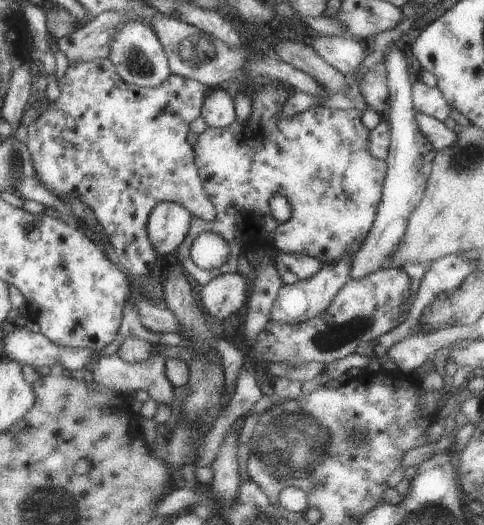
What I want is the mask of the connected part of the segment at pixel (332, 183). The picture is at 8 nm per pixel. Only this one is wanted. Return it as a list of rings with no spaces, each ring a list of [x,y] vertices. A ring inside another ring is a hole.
[[[278,83],[257,85],[253,92],[252,112],[247,120],[240,122],[235,118],[232,124],[224,128],[207,126],[204,132],[198,135],[197,142],[193,146],[194,162],[203,184],[203,193],[215,206],[217,215],[212,221],[205,221],[193,215],[190,230],[175,253],[183,268],[200,287],[221,274],[238,270],[238,257],[246,248],[246,244],[240,244],[240,234],[242,234],[240,226],[252,228],[254,224],[258,228],[258,224],[254,222],[254,212],[270,214],[268,201],[274,194],[284,196],[292,206],[290,218],[272,230],[276,232],[278,250],[290,254],[310,255],[321,263],[337,262],[340,257],[357,252],[373,225],[387,175],[387,162],[372,156],[369,151],[371,130],[362,123],[361,116],[364,112],[360,109],[331,109],[317,105],[293,117],[280,117],[282,106],[294,92],[294,89]],[[202,231],[220,233],[223,239],[227,240],[231,253],[222,266],[203,269],[192,260],[190,250],[197,235]]]

